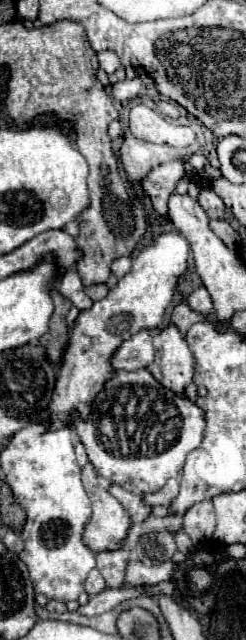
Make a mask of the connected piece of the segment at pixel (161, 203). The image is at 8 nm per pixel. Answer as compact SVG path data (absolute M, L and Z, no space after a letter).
M179 159L175 161L169 161L169 163L163 163L155 169L151 169L143 179L141 179L141 187L143 191L151 197L151 203L153 203L153 209L165 219L169 221L169 209L167 209L167 201L169 201L169 195L173 193L175 189L175 183L179 179L185 177L185 169L183 169L183 163Z

